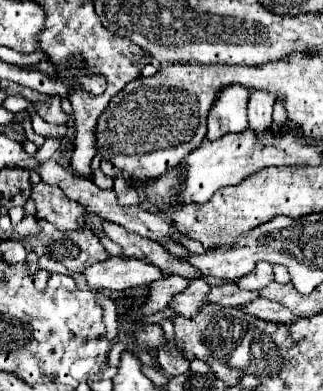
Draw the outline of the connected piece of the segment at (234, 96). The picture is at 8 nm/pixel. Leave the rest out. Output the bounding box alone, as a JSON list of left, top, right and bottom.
[208,84,248,140]

